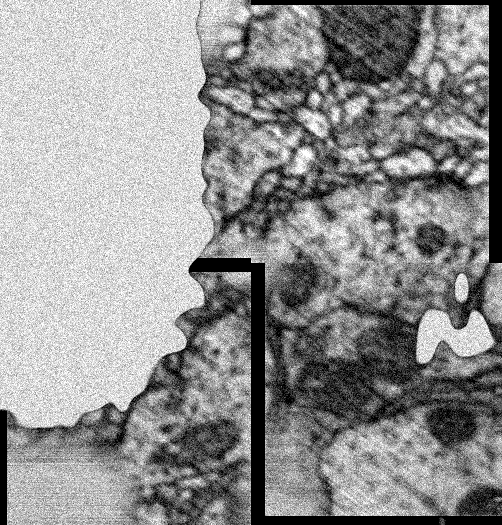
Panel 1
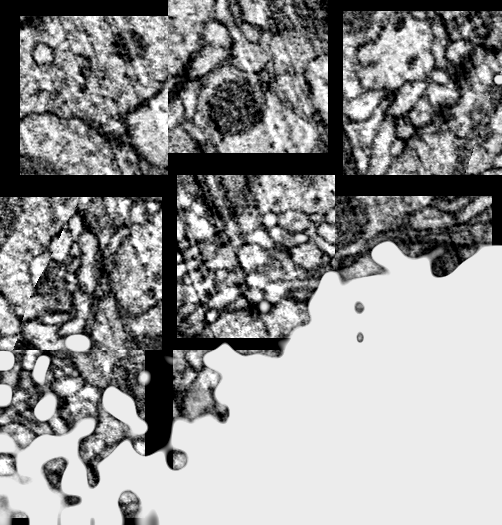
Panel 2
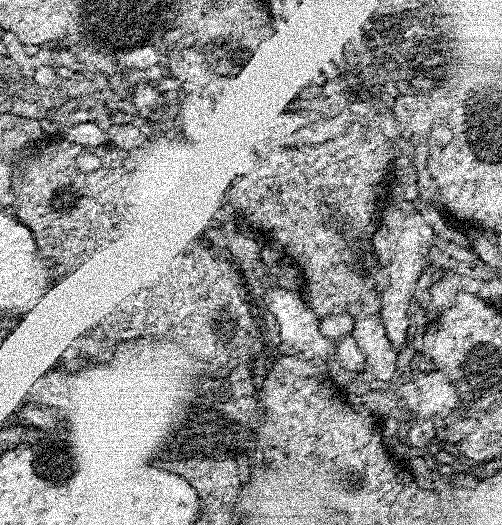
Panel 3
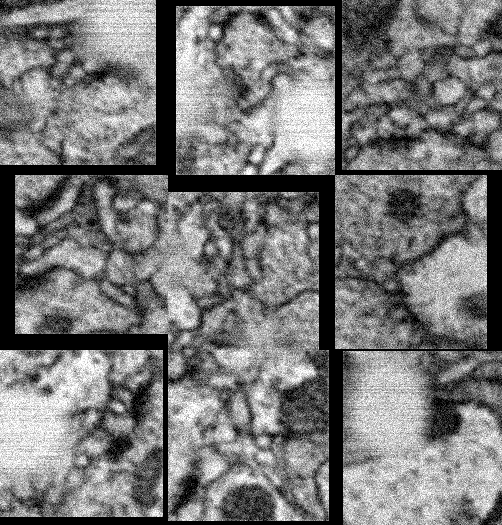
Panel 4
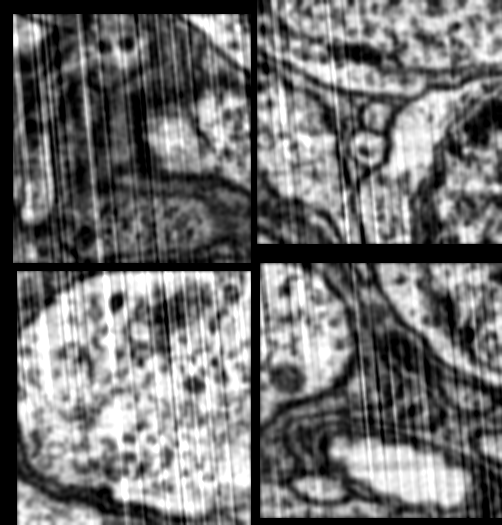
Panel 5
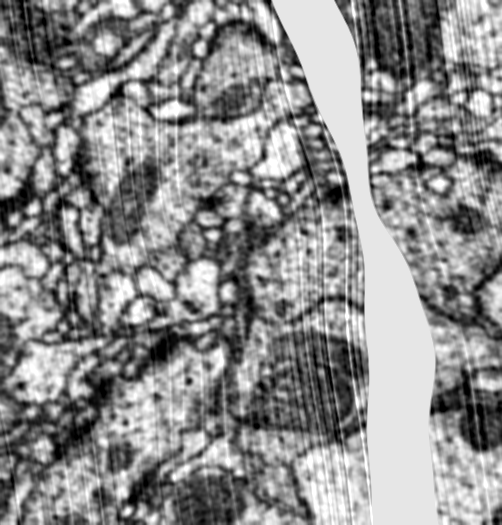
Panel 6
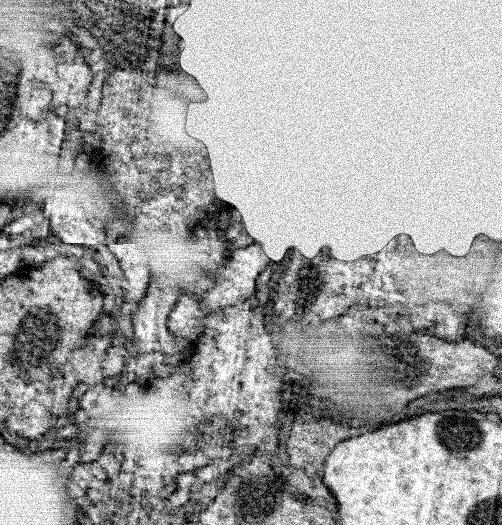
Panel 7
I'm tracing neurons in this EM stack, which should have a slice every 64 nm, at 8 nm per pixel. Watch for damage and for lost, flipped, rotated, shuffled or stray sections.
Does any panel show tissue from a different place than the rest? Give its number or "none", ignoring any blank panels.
5

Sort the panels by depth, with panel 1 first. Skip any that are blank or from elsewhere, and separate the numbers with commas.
1, 7, 3, 6, 2, 4

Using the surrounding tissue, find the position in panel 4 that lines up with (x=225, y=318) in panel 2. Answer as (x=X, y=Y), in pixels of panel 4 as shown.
(x=367, y=153)

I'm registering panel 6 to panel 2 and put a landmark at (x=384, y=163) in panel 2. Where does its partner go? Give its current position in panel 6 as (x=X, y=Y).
(x=27, y=487)

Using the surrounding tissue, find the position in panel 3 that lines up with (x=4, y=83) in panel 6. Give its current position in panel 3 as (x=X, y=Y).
(x=468, y=109)

